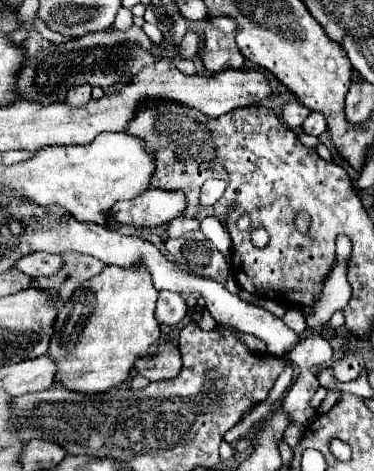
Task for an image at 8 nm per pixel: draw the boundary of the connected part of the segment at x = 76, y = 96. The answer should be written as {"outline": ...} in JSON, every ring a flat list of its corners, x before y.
{"outline":[[78,85,76,89,70,89,70,91,68,91,64,103,66,103,68,107,72,107,72,109,80,109,80,107,84,107,84,105,92,99,90,93,92,93,92,87,88,87,88,85]]}

